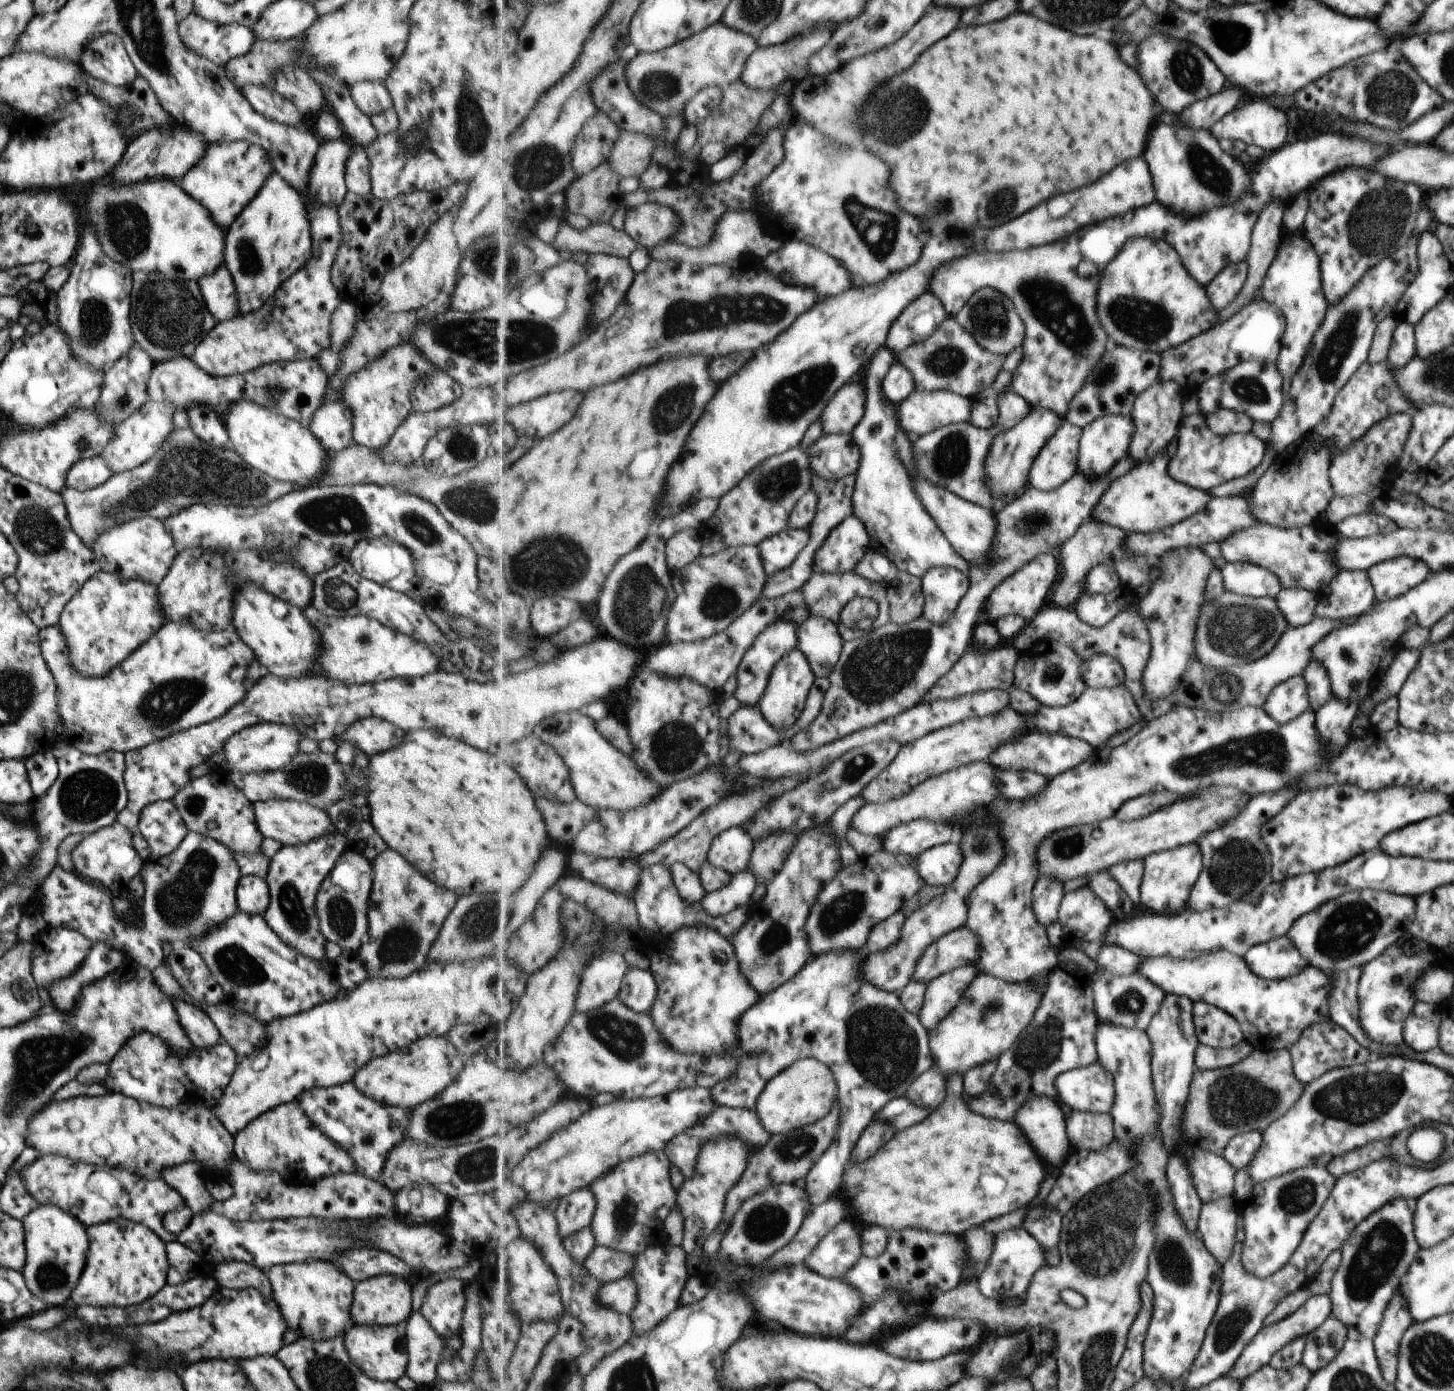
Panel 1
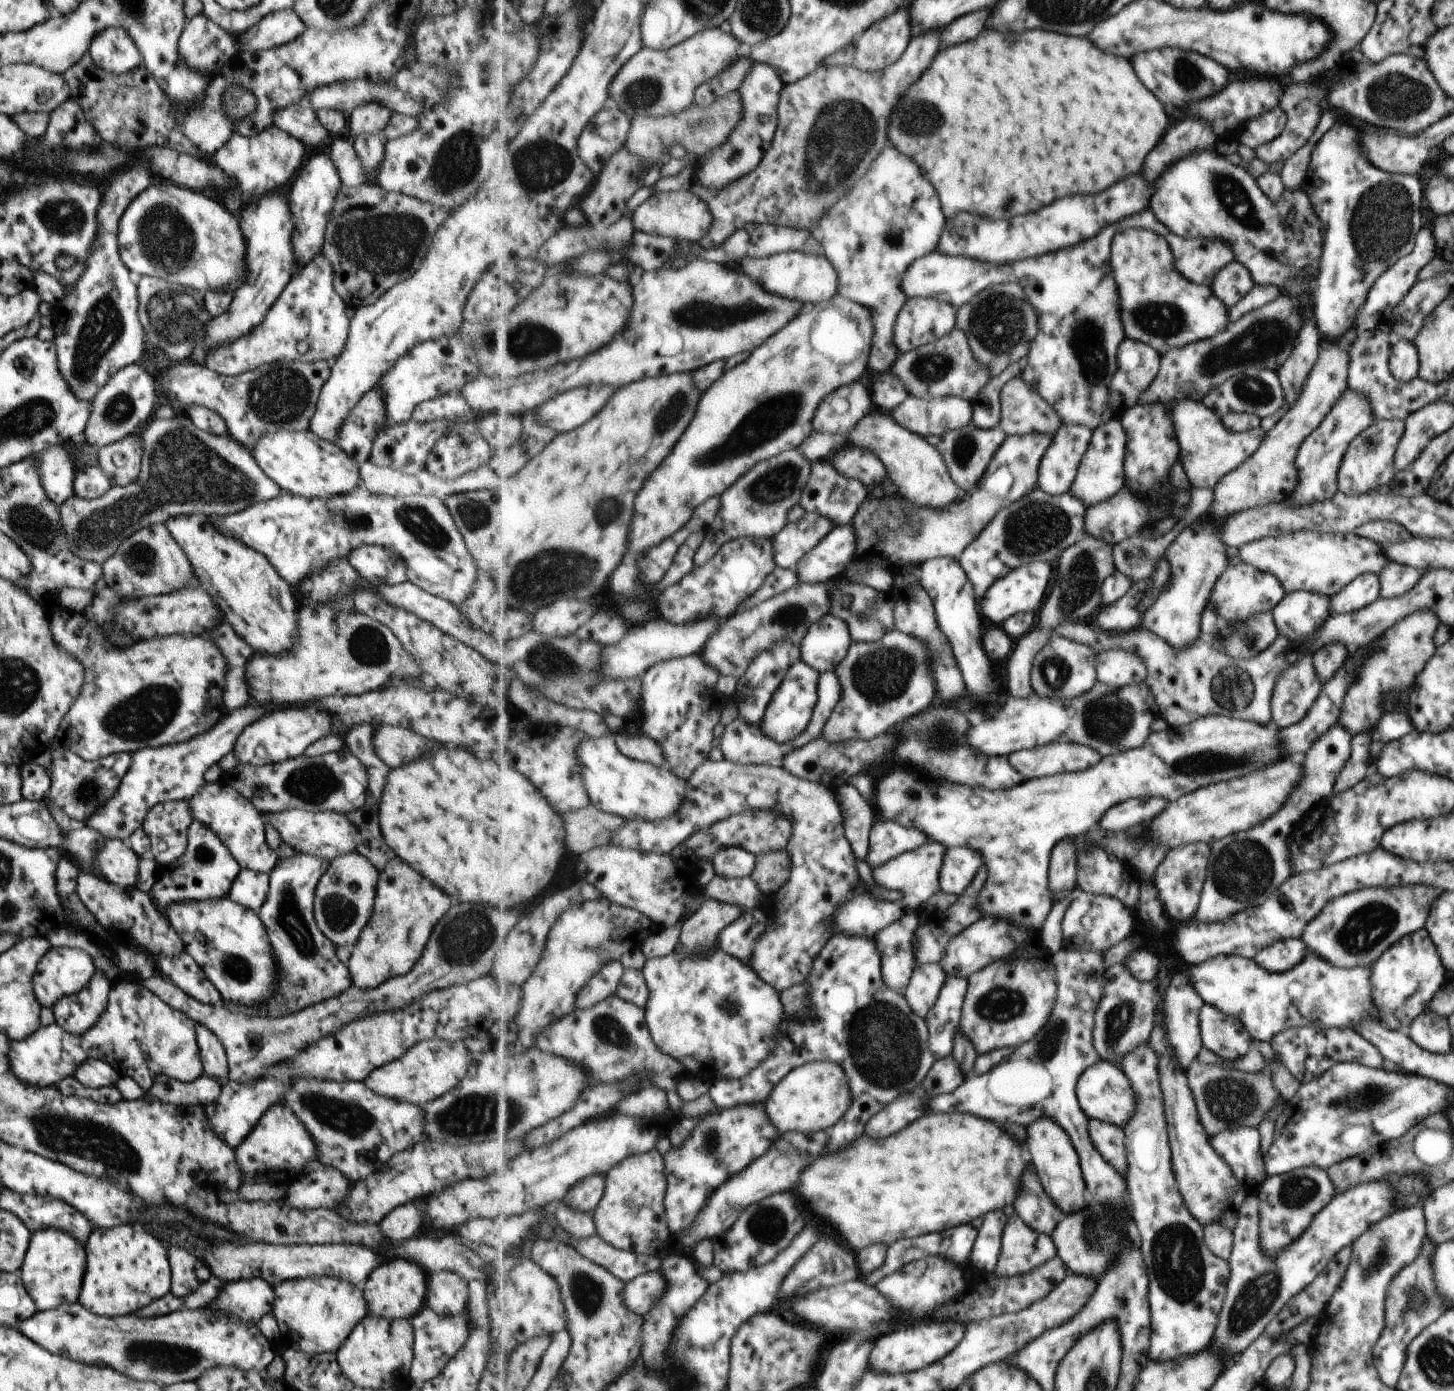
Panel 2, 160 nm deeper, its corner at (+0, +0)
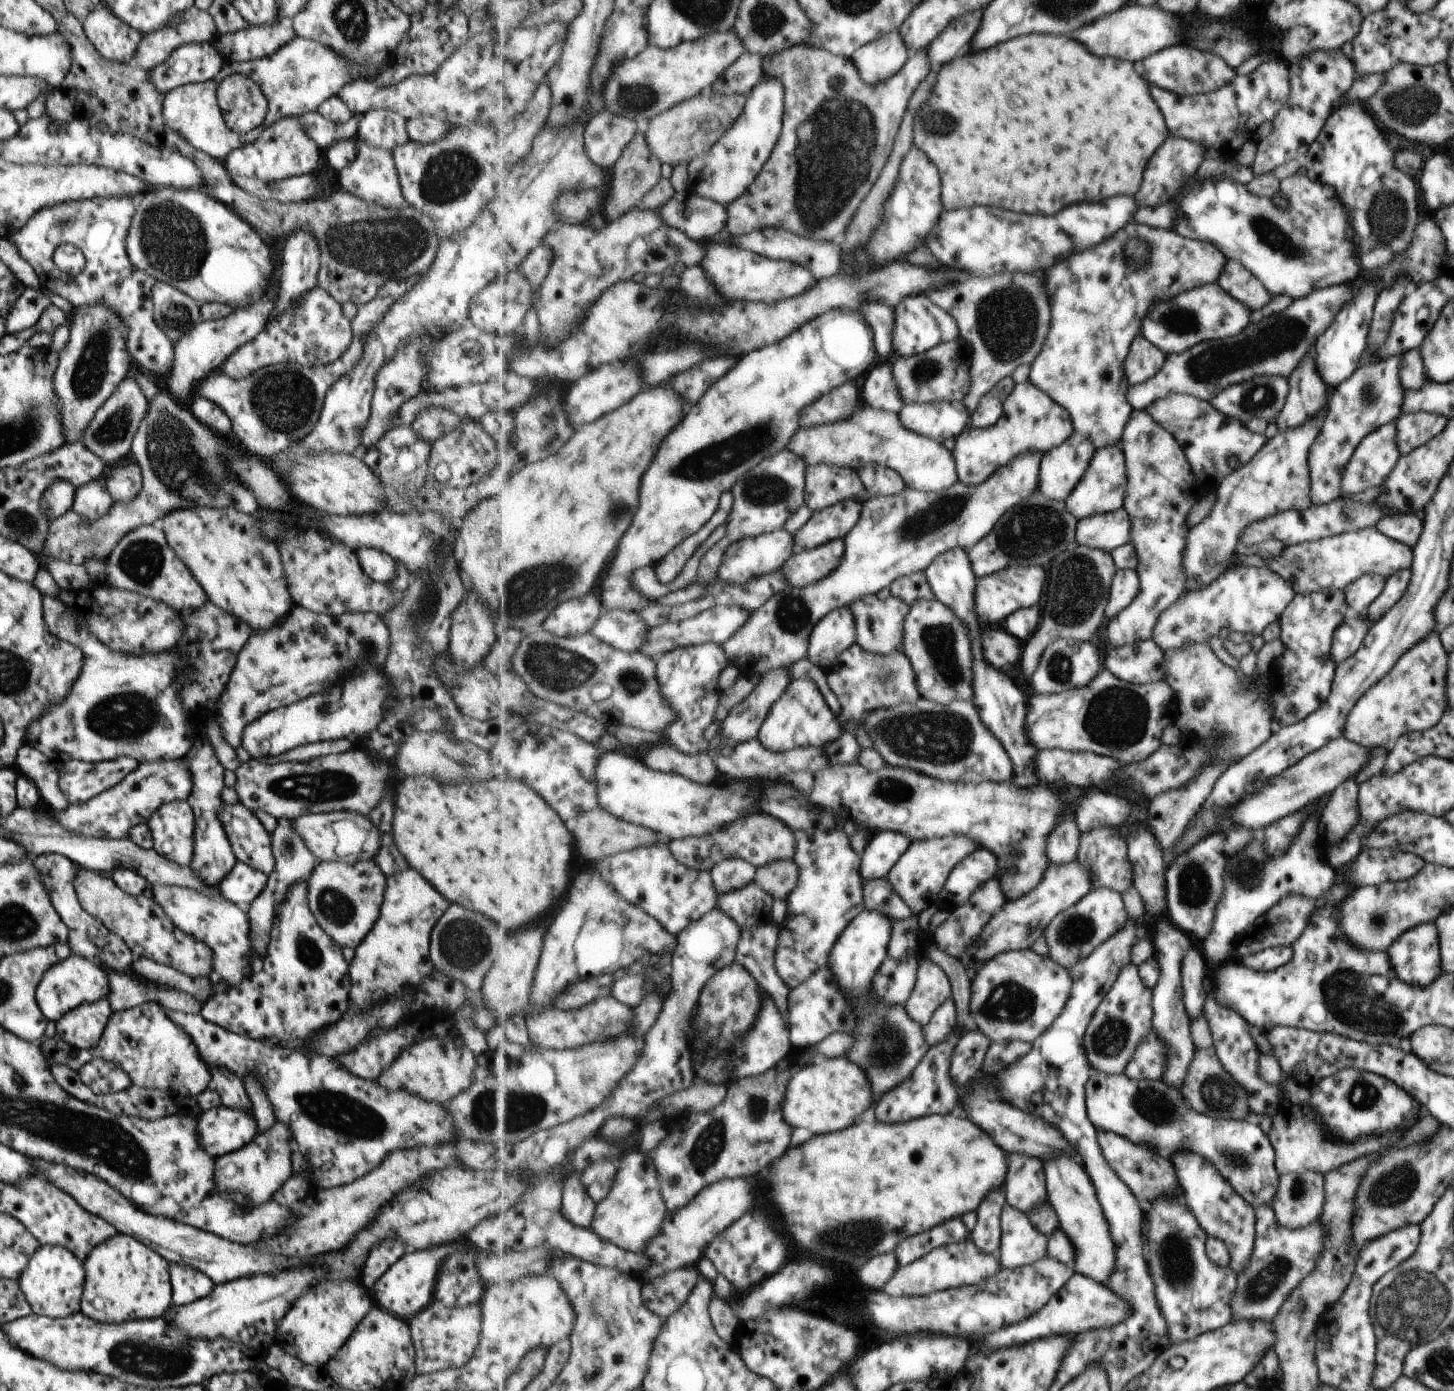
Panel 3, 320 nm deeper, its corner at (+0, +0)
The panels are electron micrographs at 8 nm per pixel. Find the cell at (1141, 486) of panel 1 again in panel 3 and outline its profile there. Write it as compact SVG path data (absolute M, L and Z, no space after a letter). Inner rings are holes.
M1123 508L1109 514L1097 515L1078 522L1076 541L1094 549L1112 553L1132 539L1130 514Z

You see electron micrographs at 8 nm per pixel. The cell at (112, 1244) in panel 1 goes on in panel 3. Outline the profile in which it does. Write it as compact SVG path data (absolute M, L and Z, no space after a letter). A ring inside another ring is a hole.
M115 1234L90 1250L82 1262L84 1279L80 1296L80 1311L91 1320L119 1324L130 1320L156 1319L170 1307L168 1262L141 1241L129 1235Z

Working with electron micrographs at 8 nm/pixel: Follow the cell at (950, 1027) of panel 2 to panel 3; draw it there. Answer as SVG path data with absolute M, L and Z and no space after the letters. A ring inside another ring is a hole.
M953 999L943 1003L929 1024L923 1027L925 1040L930 1047L945 1042L955 1031L957 1024L957 1006Z

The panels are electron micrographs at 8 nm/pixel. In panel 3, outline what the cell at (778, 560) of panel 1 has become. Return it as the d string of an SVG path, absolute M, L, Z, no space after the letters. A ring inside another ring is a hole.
M865 500L841 501L824 511L814 511L811 520L795 535L794 554L828 542L845 539L860 522Z

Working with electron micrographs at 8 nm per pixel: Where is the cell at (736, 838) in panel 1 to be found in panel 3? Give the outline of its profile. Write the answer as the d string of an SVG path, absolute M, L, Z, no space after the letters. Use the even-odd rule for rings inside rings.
M740 858L721 860L715 864L713 870L709 871L718 898L732 890L747 887L755 880L757 869L754 864Z

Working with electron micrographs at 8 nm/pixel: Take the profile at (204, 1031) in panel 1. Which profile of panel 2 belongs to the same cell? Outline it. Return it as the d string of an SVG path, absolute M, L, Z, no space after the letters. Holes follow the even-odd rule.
M195 1024L194 1029L202 1069L223 1086L228 1080L227 1061L221 1043L207 1027Z

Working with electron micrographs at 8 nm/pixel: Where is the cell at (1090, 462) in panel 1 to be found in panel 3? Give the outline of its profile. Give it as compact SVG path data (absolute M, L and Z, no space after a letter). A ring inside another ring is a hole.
M1105 447L1096 450L1096 456L1088 468L1087 475L1081 479L1076 490L1069 495L1067 508L1079 520L1088 519L1092 516L1109 514L1124 508L1124 500L1128 490L1128 468L1124 449Z

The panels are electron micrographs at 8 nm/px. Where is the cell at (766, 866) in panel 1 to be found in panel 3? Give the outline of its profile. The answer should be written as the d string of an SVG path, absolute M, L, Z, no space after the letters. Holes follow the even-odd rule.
M794 859L775 861L759 867L753 882L775 900L787 900L800 882L800 868Z

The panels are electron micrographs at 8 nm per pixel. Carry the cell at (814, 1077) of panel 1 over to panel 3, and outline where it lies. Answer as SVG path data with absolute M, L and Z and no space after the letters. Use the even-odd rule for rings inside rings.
M849 1057L825 1059L794 1072L792 1082L788 1086L788 1096L782 1107L784 1108L784 1117L789 1124L795 1128L806 1128L813 1136L844 1131L857 1123L864 1112L874 1109L874 1090L868 1072Z

